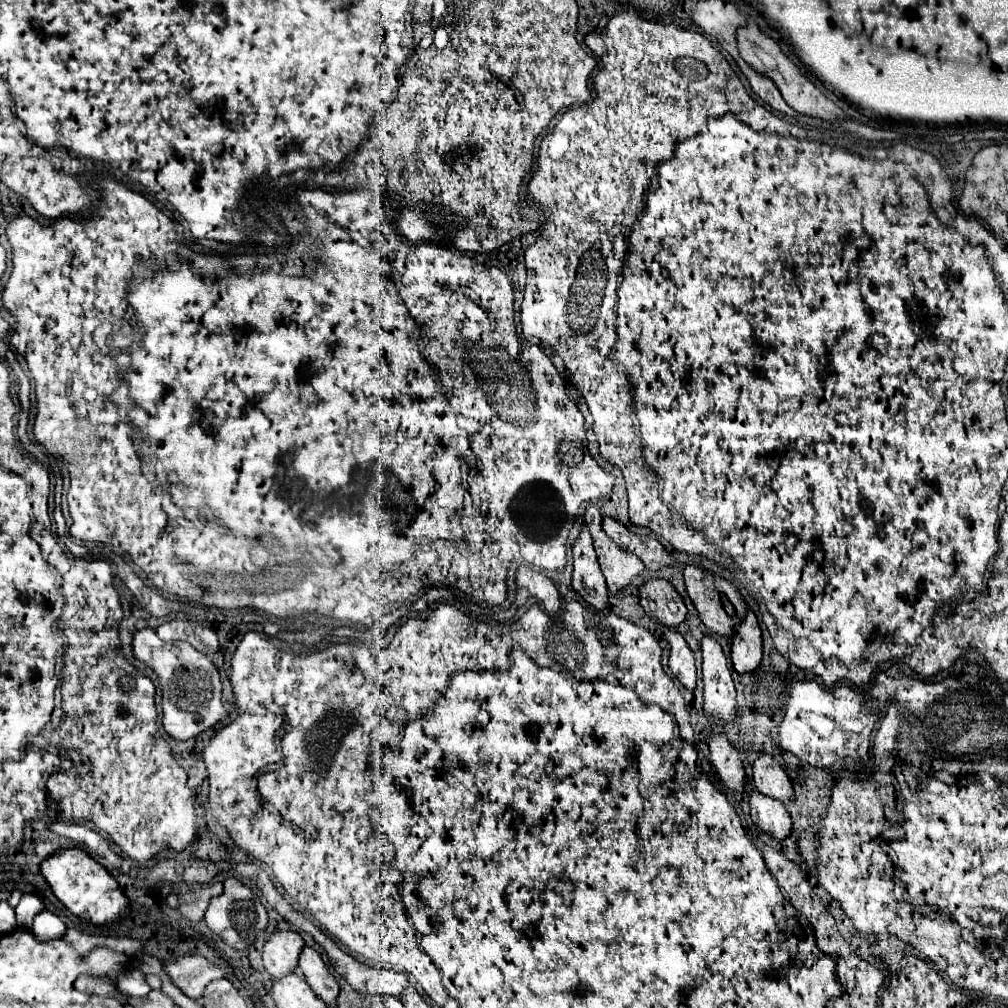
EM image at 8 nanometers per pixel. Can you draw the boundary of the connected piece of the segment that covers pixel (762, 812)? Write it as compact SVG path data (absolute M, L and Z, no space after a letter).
M751 793L749 805L751 819L757 829L775 839L785 839L791 835L791 817L783 803L777 803L777 799L771 799L761 793Z

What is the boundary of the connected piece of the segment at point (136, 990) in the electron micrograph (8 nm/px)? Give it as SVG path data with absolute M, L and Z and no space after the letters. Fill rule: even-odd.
M127 969L117 977L117 987L121 993L131 995L131 997L146 997L151 991L146 982L145 975L135 969Z

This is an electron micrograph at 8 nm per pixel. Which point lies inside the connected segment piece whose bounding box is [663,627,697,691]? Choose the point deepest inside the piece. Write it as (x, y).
(681, 662)

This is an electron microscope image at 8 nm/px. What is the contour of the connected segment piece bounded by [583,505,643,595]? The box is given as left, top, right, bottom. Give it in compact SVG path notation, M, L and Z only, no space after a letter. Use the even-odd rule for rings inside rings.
M589 505L587 513L585 513L585 525L591 531L593 537L593 547L607 583L607 591L609 595L617 595L621 593L627 585L631 585L631 581L643 573L643 563L641 559L637 559L633 553L623 551L621 547L617 547L603 531L601 527L601 513L599 507Z

